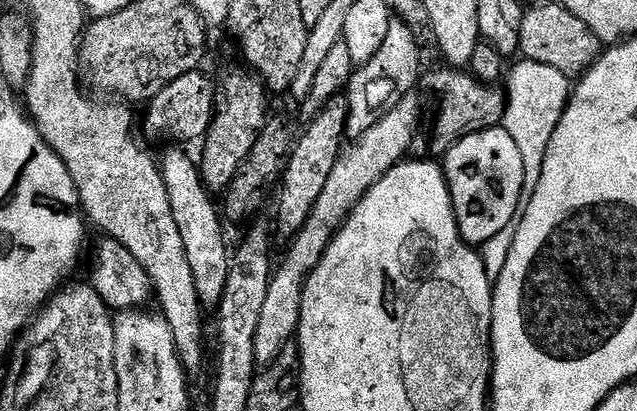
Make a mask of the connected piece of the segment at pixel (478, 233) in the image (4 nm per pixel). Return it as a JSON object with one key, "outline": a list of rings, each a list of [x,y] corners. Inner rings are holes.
{"outline":[[[501,126],[498,128],[490,128],[484,132],[478,132],[472,136],[466,136],[464,140],[459,140],[447,151],[445,157],[445,175],[447,177],[447,185],[451,191],[451,201],[453,202],[453,210],[455,211],[455,221],[459,227],[461,238],[472,246],[482,246],[485,242],[489,242],[489,238],[494,238],[496,234],[501,234],[501,230],[505,230],[505,226],[509,226],[509,222],[516,219],[520,215],[521,205],[519,199],[523,193],[523,167],[521,166],[521,150],[517,150],[517,142],[513,142],[513,138],[509,138],[509,134]]]}

